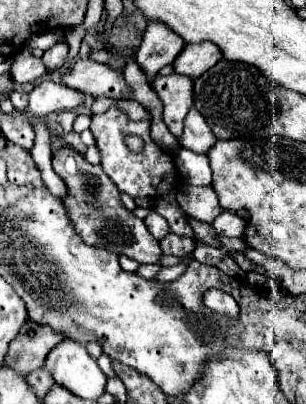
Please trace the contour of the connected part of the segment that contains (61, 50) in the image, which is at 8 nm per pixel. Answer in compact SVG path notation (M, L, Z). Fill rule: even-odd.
M56 29L54 33L60 37L58 43L56 43L54 47L46 49L44 55L42 55L42 61L44 61L44 65L46 65L48 69L52 69L54 65L64 65L64 59L66 59L66 55L68 55L68 43L66 43L66 39L64 39L64 31L62 31L62 29Z

